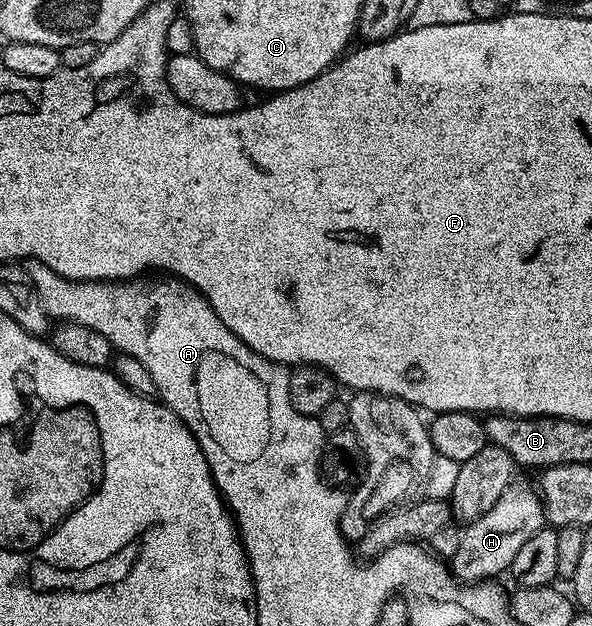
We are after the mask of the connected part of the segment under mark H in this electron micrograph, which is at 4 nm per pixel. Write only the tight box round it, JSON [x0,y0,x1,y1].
[450,483,545,583]

